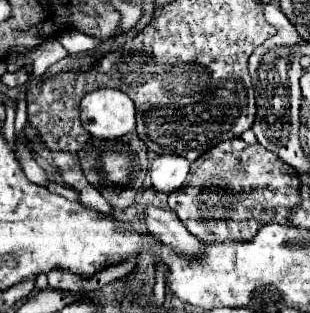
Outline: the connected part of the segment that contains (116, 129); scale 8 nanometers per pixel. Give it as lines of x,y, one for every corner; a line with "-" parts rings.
92,90
80,102
80,120
94,138
114,140
136,128
134,102
122,90

